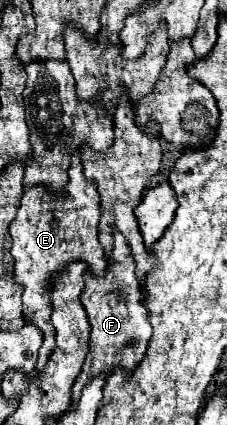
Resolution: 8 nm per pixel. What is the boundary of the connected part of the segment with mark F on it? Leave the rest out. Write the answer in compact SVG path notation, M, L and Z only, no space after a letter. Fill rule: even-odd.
M115 230L115 240L113 240L113 252L111 252L111 260L107 266L107 274L97 280L95 276L89 276L89 270L85 272L85 288L79 296L85 312L87 312L87 320L91 326L91 334L89 334L89 352L83 364L83 372L77 376L75 384L73 384L73 402L79 400L83 386L95 378L101 372L111 374L117 366L123 366L125 370L133 370L139 360L143 358L145 350L147 350L147 342L151 338L151 324L147 320L147 308L141 302L141 284L135 276L135 260L125 244L125 238L121 236L121 232ZM129 338L135 338L135 344L127 344Z

